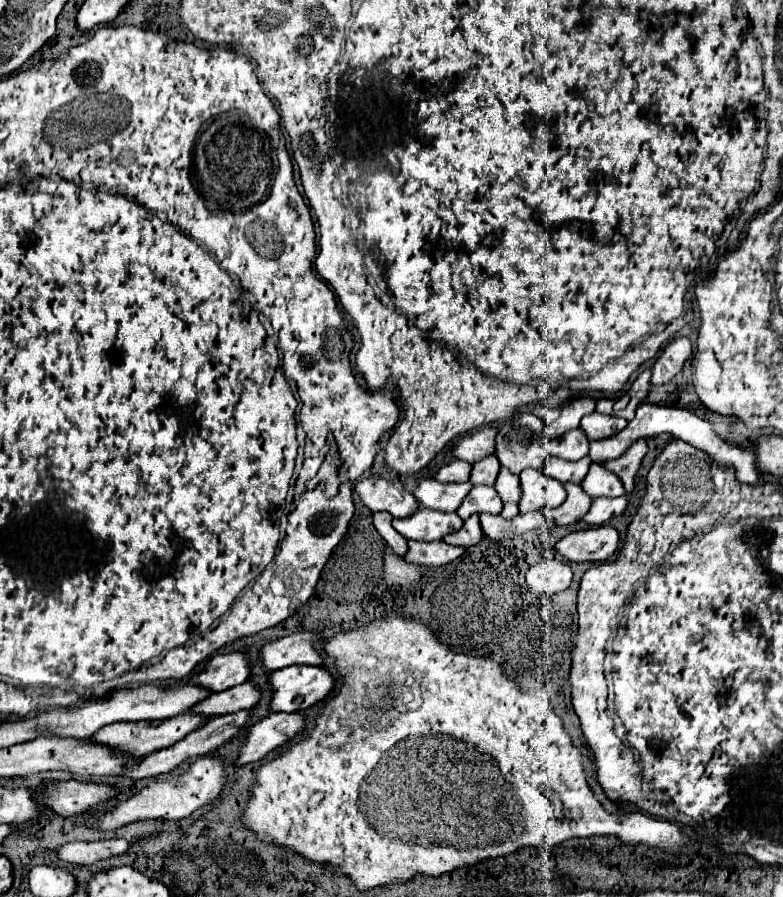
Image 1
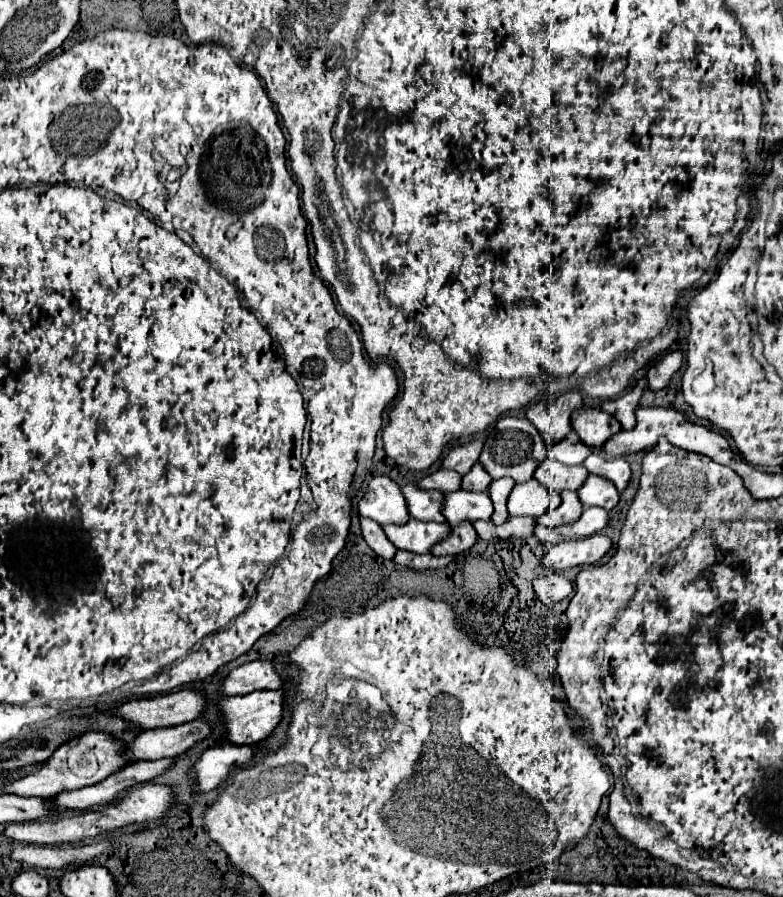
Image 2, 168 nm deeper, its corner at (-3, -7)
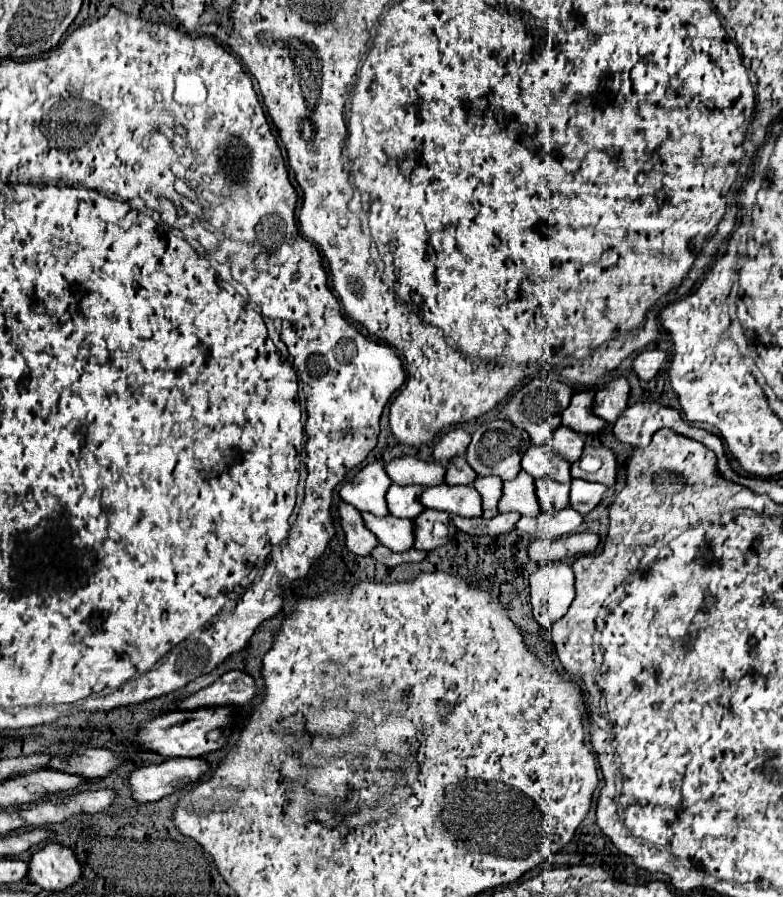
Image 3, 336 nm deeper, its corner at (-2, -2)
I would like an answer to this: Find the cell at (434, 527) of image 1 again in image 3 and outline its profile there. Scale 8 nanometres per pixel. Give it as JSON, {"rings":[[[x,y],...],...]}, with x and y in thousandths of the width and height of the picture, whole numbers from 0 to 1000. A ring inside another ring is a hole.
{"rings":[[[464,572],[469,588],[481,596],[484,605],[502,614],[522,614],[530,605],[530,581],[507,579],[507,576],[479,576]]]}

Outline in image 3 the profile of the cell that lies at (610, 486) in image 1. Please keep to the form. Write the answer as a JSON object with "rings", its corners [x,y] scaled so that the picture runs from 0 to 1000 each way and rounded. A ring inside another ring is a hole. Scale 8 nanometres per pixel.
{"rings":[[[732,534],[732,538],[729,538],[729,565],[734,565],[734,570],[750,574],[752,570],[757,570],[765,563],[773,547],[775,547],[775,543],[770,538],[750,536],[750,534]]]}

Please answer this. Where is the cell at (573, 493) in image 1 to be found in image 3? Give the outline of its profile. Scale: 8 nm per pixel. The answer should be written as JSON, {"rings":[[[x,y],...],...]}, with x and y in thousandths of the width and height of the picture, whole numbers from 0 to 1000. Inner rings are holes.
{"rings":[[[686,534],[683,543],[691,570],[716,570],[727,563],[727,541],[709,538],[706,534]]]}

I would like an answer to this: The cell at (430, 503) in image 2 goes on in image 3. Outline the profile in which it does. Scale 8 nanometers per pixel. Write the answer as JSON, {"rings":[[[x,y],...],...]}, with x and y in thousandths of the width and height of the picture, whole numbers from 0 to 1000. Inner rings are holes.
{"rings":[[[499,541],[494,547],[494,563],[497,572],[502,576],[520,576],[530,579],[535,572],[540,572],[540,561],[535,559],[538,550],[543,545],[538,541]]]}

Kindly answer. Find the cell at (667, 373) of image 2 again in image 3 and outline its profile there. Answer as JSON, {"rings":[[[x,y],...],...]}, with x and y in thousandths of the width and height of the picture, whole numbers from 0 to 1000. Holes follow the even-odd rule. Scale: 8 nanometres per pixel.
{"rings":[[[824,389],[821,394],[816,394],[808,402],[808,414],[816,418],[816,423],[821,425],[831,425],[839,414],[844,411],[844,407],[849,405],[852,394],[842,391],[842,389]]]}

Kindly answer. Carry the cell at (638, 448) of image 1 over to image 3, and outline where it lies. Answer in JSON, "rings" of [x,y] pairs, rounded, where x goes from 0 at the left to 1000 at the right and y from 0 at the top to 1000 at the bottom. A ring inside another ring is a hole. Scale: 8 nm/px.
{"rings":[[[748,495],[741,512],[729,518],[729,530],[783,543],[788,538],[788,512],[783,503],[770,496]]]}

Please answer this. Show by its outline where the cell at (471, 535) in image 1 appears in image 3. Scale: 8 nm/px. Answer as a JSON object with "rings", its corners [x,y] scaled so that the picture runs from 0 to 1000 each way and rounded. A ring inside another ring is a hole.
{"rings":[[[543,567],[540,574],[535,574],[530,579],[530,612],[540,612],[540,614],[550,614],[556,610],[571,608],[579,599],[584,596],[584,588],[576,583],[573,574],[566,570],[556,570],[556,567]],[[563,581],[576,590],[576,596],[571,601],[558,601],[553,599],[553,583]]]}

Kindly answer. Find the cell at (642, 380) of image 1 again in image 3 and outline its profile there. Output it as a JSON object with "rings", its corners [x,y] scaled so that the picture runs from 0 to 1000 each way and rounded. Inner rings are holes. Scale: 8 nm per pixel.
{"rings":[[[798,420],[773,427],[760,438],[760,460],[765,465],[770,465],[775,472],[785,472],[801,456],[803,436],[806,436],[806,431]]]}

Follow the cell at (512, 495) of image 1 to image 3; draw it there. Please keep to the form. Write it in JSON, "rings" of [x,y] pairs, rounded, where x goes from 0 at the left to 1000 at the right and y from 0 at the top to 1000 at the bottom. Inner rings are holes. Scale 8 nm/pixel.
{"rings":[[[612,532],[607,536],[607,545],[617,554],[617,576],[619,579],[632,576],[637,572],[635,561],[637,554],[642,552],[642,536],[637,532]]]}

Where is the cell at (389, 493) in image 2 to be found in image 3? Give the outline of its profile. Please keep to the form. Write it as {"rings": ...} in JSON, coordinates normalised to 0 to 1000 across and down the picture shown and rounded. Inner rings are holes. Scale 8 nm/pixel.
{"rings":[[[487,516],[469,518],[456,527],[451,536],[438,541],[436,556],[446,563],[456,565],[458,570],[471,570],[481,576],[494,576],[494,545],[499,543],[499,534]]]}

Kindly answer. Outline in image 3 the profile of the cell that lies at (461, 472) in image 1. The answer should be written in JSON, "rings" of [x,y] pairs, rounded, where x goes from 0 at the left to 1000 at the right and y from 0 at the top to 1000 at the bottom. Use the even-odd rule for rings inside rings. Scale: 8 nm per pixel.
{"rings":[[[510,509],[492,518],[494,530],[507,541],[527,541],[535,538],[540,543],[563,541],[568,534],[568,521],[561,516],[538,514],[533,509]]]}

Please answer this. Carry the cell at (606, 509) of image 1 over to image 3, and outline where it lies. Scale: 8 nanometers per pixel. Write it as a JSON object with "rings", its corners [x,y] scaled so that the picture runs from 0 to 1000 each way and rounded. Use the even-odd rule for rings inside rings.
{"rings":[[[728,564],[710,571],[691,571],[686,576],[665,575],[660,590],[663,594],[673,594],[691,601],[709,602],[737,592],[745,583],[745,576]]]}

